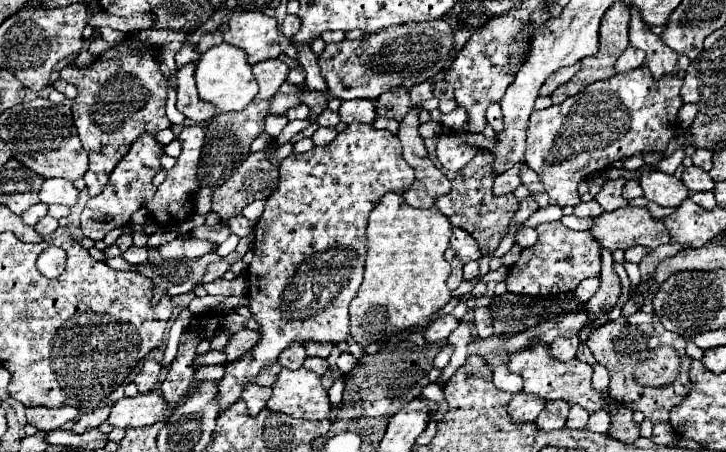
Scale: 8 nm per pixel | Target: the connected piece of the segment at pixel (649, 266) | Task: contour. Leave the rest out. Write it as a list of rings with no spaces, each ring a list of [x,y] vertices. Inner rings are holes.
[[[672,242],[658,246],[652,250],[643,260],[639,263],[639,270],[641,273],[641,280],[647,280],[654,277],[658,264],[667,257],[673,256],[681,250],[688,249],[686,244]]]

